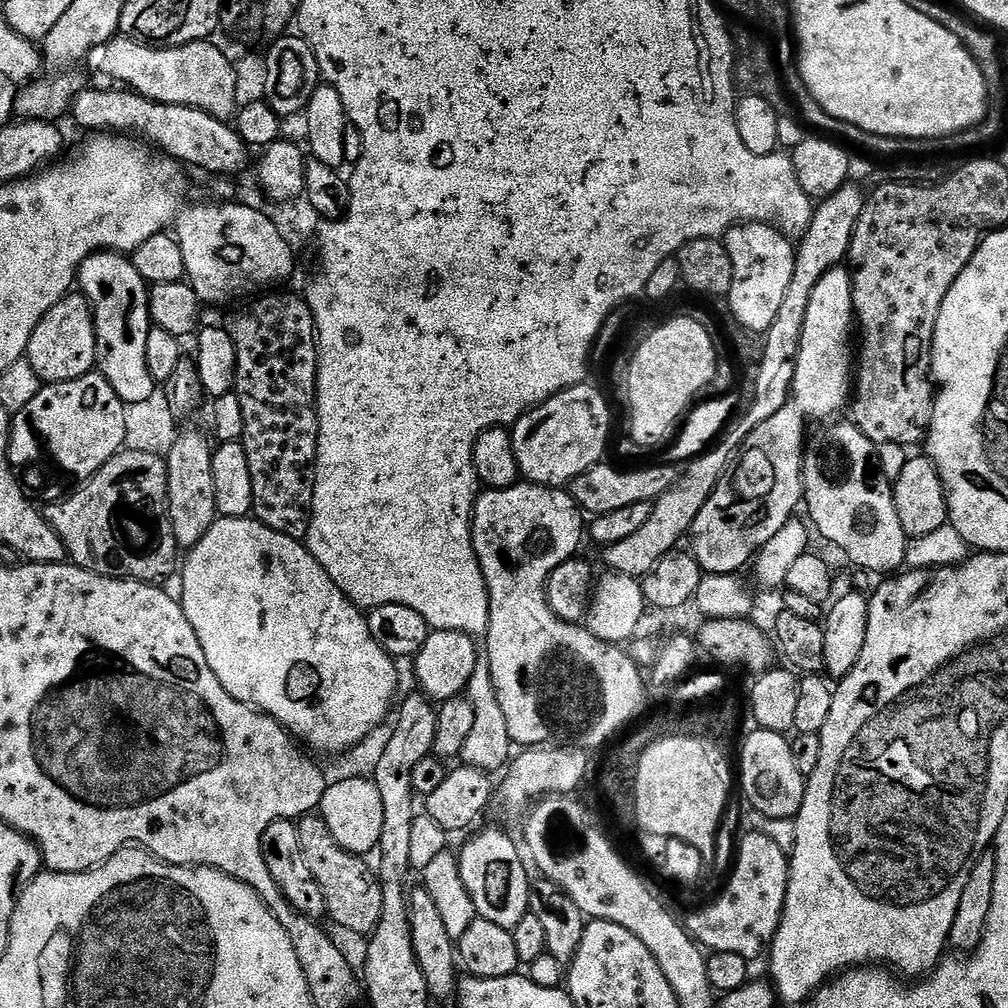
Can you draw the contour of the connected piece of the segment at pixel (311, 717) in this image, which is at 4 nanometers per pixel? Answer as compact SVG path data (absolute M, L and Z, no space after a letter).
M217 518L202 538L202 542L195 544L185 556L188 557L182 560L184 577L180 580L178 599L184 605L184 613L190 626L194 626L194 634L198 634L202 654L206 654L206 662L210 662L210 670L214 670L218 682L222 682L226 694L230 694L238 702L250 704L253 708L259 708L261 712L274 717L301 745L307 746L313 753L344 752L347 748L362 743L383 722L384 715L392 704L392 695L396 692L397 661L389 652L382 650L378 642L374 642L374 634L370 634L367 615L353 600L348 600L346 594L342 594L342 590L338 590L330 574L322 570L322 566L309 554L307 547L301 541L286 534L278 534L278 530L270 530L270 526L261 524L255 518L238 520Z

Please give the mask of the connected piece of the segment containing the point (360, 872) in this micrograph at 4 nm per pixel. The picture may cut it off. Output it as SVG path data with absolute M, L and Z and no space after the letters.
M305 815L296 824L296 829L302 858L306 858L306 866L310 866L310 874L314 874L314 882L318 882L322 890L327 919L332 919L340 928L349 928L350 931L357 932L361 938L367 937L382 918L382 886L377 873L373 869L372 872L368 869L369 861L365 857L356 856L353 852L338 846L323 816Z

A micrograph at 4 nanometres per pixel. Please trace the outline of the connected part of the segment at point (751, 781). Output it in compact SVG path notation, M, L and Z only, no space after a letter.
M756 728L740 748L740 788L748 799L748 808L770 818L791 820L804 801L806 777L798 772L791 754L792 740L785 733Z

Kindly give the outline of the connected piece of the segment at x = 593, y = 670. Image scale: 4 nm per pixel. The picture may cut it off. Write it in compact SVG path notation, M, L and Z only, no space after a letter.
M517 482L510 488L481 491L472 506L472 545L488 587L490 622L486 637L486 643L488 643L486 663L492 675L494 690L498 694L498 706L502 706L502 718L506 718L506 730L510 734L513 745L516 746L575 746L585 750L600 748L615 732L623 733L633 723L631 720L644 708L644 680L640 677L643 676L642 669L629 658L627 651L623 647L606 643L602 638L594 638L594 634L590 634L587 627L559 620L548 605L546 589L549 574L559 564L579 553L576 551L580 548L580 519L582 519L580 508L573 502L567 491L560 488L544 488L540 484L527 482Z

